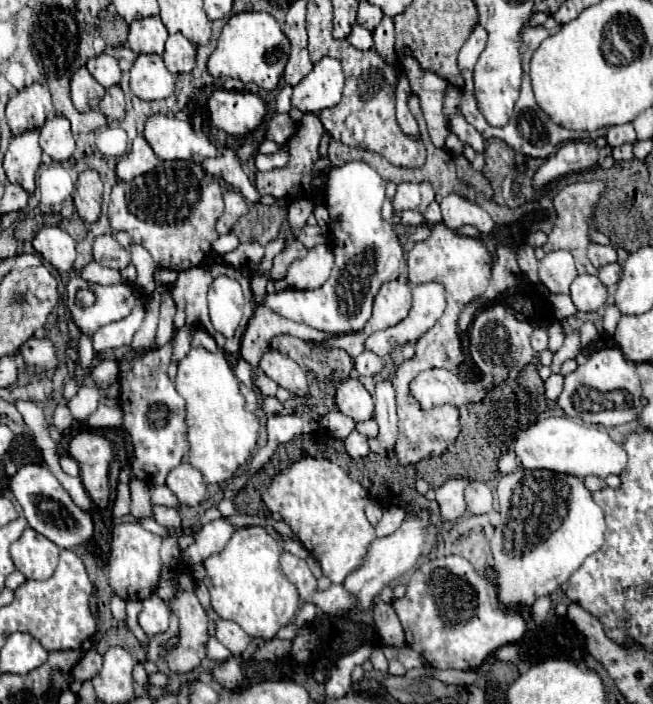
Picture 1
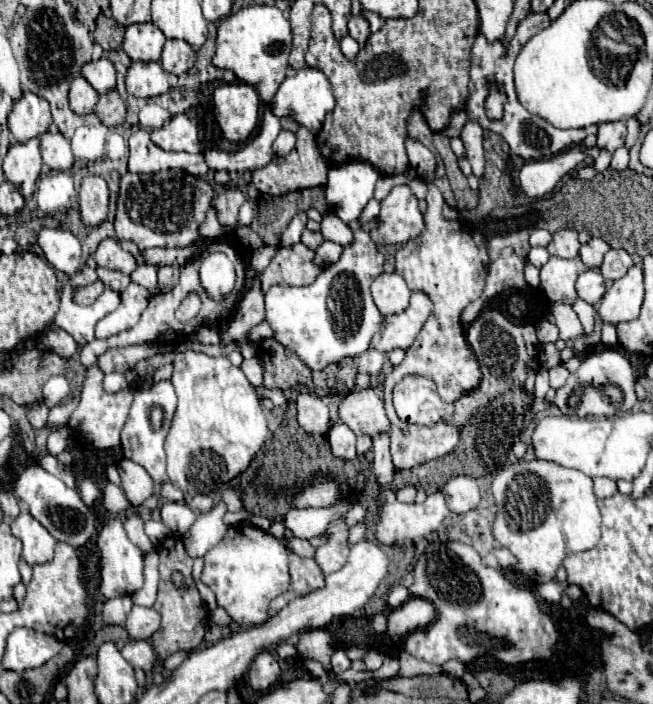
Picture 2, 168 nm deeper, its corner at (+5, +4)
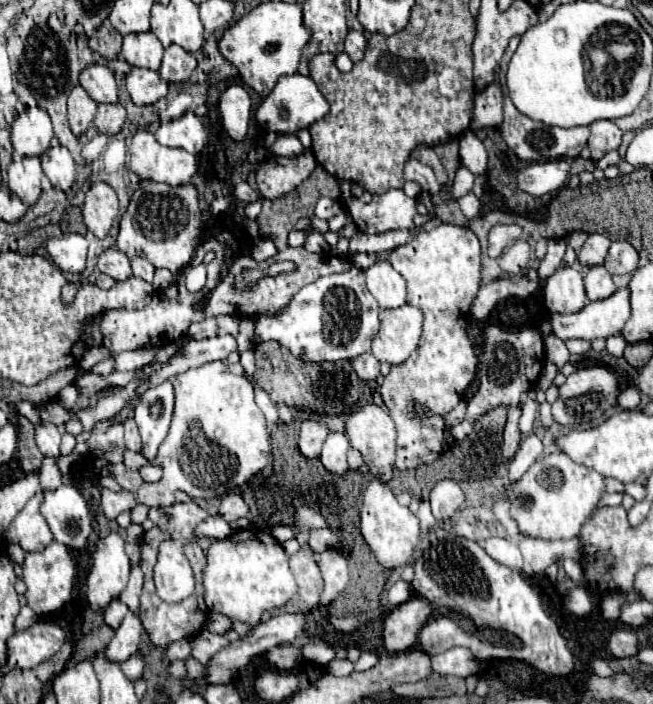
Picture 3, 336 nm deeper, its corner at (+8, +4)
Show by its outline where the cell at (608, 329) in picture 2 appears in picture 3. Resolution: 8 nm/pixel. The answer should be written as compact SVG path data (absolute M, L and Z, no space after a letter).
M621 335L609 337L609 339L607 339L607 353L609 353L611 357L615 357L615 359L621 359L625 345L627 345L627 343L625 343L625 339L623 339Z

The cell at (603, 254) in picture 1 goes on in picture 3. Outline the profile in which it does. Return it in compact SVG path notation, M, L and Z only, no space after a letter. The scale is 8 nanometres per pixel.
M589 235L589 239L585 241L585 245L579 251L579 263L585 267L593 267L593 265L601 265L605 261L605 255L609 251L611 241L605 235Z

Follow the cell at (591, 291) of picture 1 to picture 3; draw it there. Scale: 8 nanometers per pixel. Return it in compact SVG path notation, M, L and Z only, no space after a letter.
M593 265L585 275L585 291L591 301L597 301L613 295L617 287L613 283L613 275L603 265Z

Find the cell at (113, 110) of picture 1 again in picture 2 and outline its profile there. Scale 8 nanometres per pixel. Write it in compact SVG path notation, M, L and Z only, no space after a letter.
M112 89L112 91L106 91L104 95L100 95L94 113L96 113L98 119L100 119L104 125L108 125L108 127L120 125L120 123L124 123L124 119L126 119L126 105L124 105L124 101L120 99L118 91Z

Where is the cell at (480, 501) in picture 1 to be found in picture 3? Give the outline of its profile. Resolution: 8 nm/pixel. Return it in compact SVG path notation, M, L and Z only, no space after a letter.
M443 479L439 481L431 495L429 495L429 505L431 505L431 511L435 515L435 519L443 521L443 519L449 519L453 517L453 513L463 505L465 501L465 493L461 491L461 487L451 481L451 479Z

